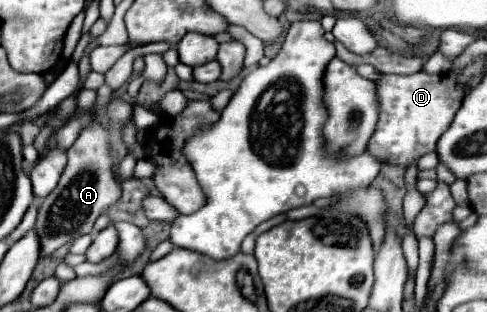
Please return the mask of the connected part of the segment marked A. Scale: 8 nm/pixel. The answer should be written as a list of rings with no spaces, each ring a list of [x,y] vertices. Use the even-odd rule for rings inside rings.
[[[114,97],[108,105],[110,131],[106,131],[98,119],[90,129],[84,129],[78,141],[68,149],[68,165],[56,185],[56,189],[40,203],[34,231],[40,241],[40,257],[52,255],[58,247],[72,243],[74,239],[92,233],[94,221],[120,197],[120,187],[114,179],[112,167],[128,153],[122,145],[122,133],[118,133],[118,121],[126,121],[132,115],[132,105],[120,97]]]

